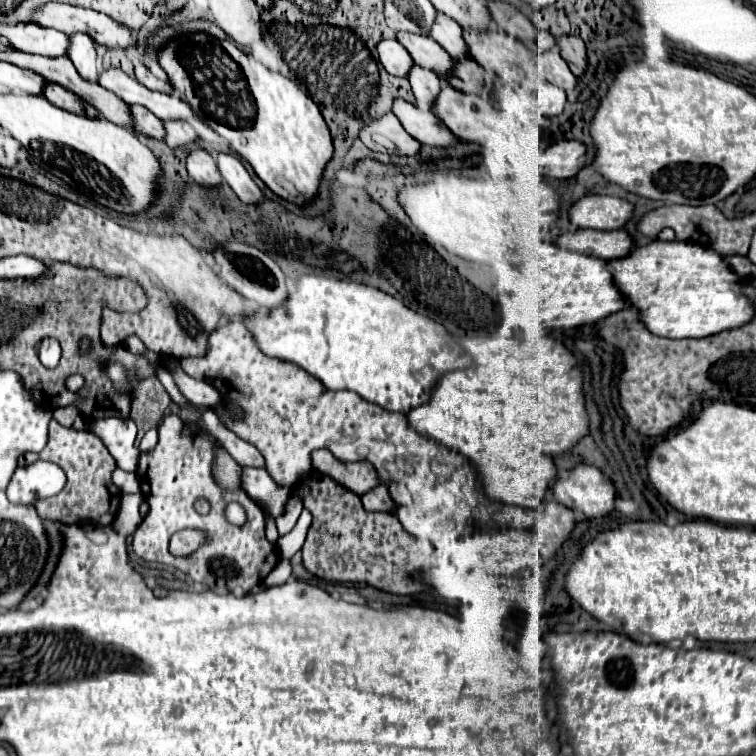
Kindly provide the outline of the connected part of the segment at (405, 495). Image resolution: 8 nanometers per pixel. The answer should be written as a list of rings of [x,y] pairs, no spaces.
[[[390,481],[390,483],[388,483],[388,491],[390,491],[390,497],[392,497],[398,505],[408,505],[408,503],[412,503],[412,495],[410,495],[408,489],[404,487],[404,483]]]

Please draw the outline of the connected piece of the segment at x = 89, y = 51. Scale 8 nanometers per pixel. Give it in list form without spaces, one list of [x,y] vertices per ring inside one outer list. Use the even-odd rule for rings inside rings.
[[[84,33],[70,35],[70,51],[68,51],[70,61],[74,63],[76,71],[82,75],[82,79],[94,83],[100,75],[100,65],[96,63],[96,49],[92,39]]]

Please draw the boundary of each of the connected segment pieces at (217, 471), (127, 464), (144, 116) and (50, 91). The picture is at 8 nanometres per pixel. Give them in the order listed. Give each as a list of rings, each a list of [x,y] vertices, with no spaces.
[[[223,447],[215,449],[213,475],[218,484],[228,491],[242,488],[242,468]]]
[[[118,417],[100,419],[92,425],[92,431],[104,441],[104,445],[108,447],[120,469],[136,471],[140,451],[138,447],[134,447],[136,425],[132,419],[118,419]]]
[[[132,105],[132,117],[136,121],[138,135],[148,135],[152,139],[164,141],[164,121],[152,115],[152,111],[142,105]]]
[[[56,83],[46,85],[44,93],[46,93],[48,101],[52,101],[56,107],[60,107],[64,111],[72,111],[76,115],[84,115],[84,117],[90,117],[90,119],[98,117],[98,111],[92,105],[88,105],[84,99],[80,99],[78,95],[74,95],[72,91],[68,91],[68,89],[64,89]]]

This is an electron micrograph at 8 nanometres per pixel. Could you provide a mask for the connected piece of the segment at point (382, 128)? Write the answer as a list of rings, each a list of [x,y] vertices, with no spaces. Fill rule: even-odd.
[[[388,113],[378,121],[372,121],[364,127],[364,131],[360,133],[360,141],[372,149],[372,151],[380,151],[386,155],[418,155],[420,153],[420,143],[410,137],[404,127],[398,123],[396,115]]]

